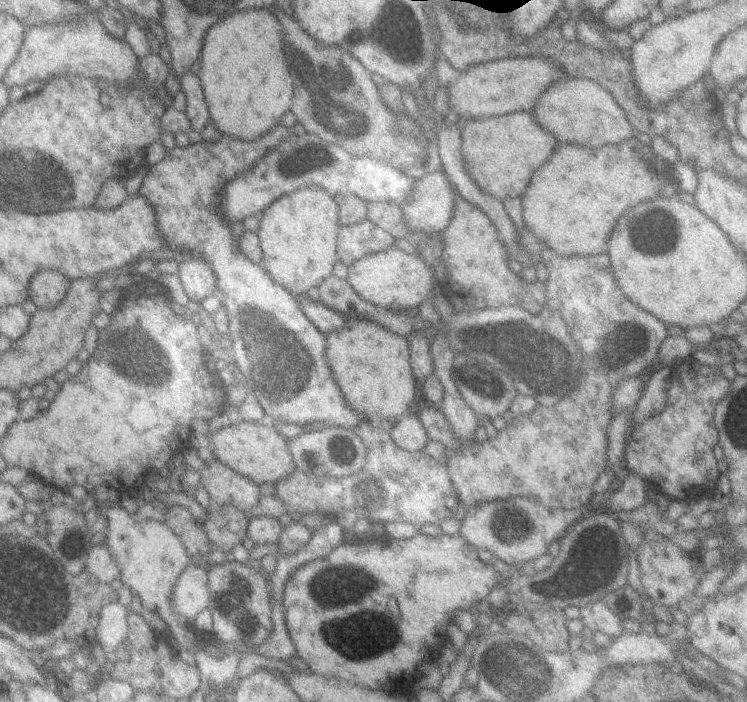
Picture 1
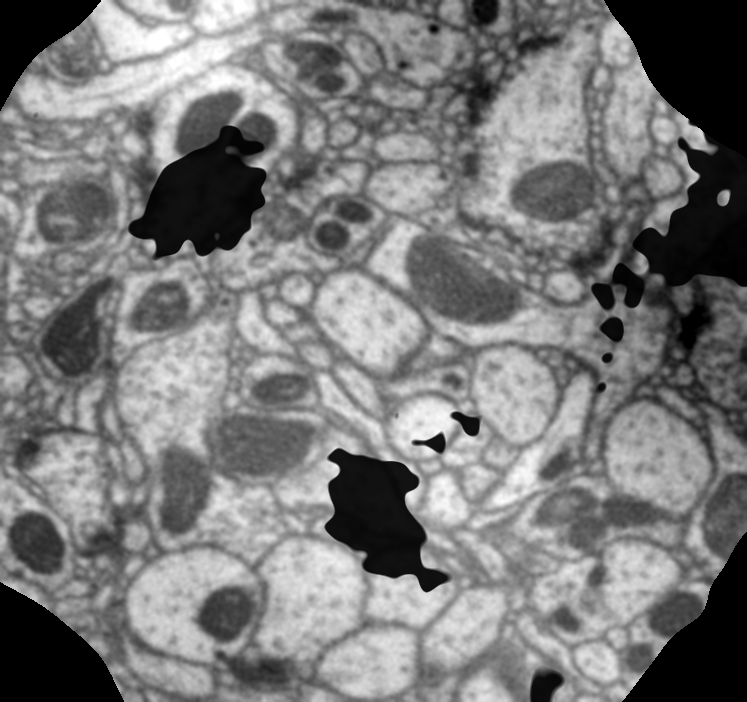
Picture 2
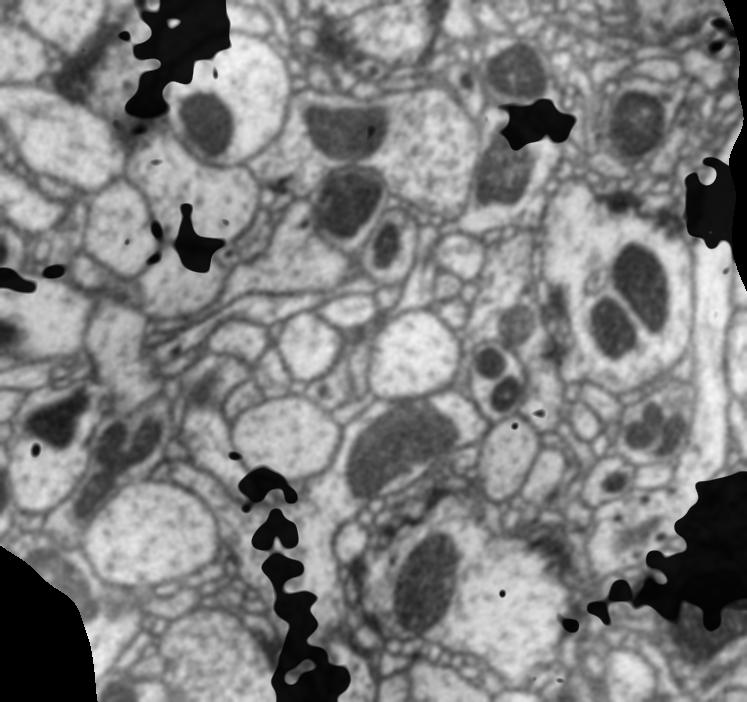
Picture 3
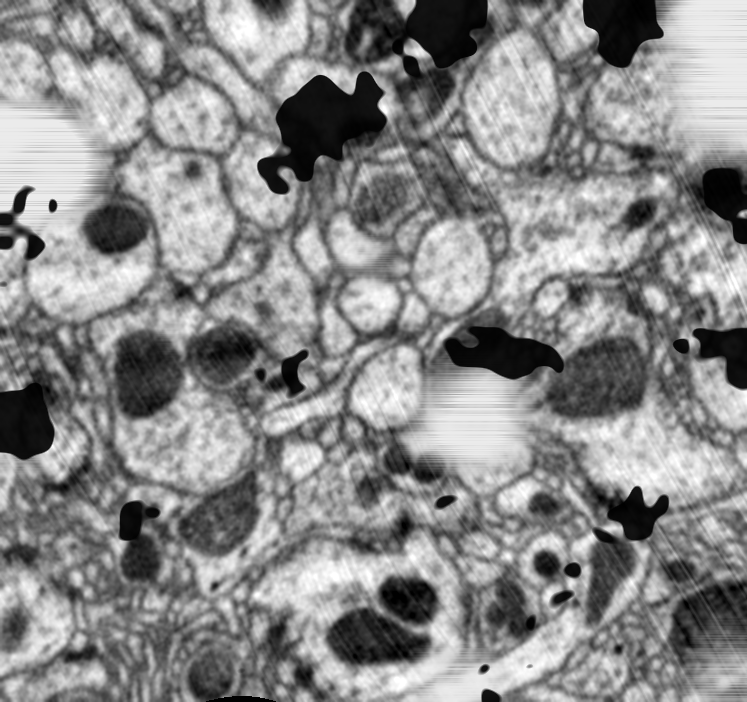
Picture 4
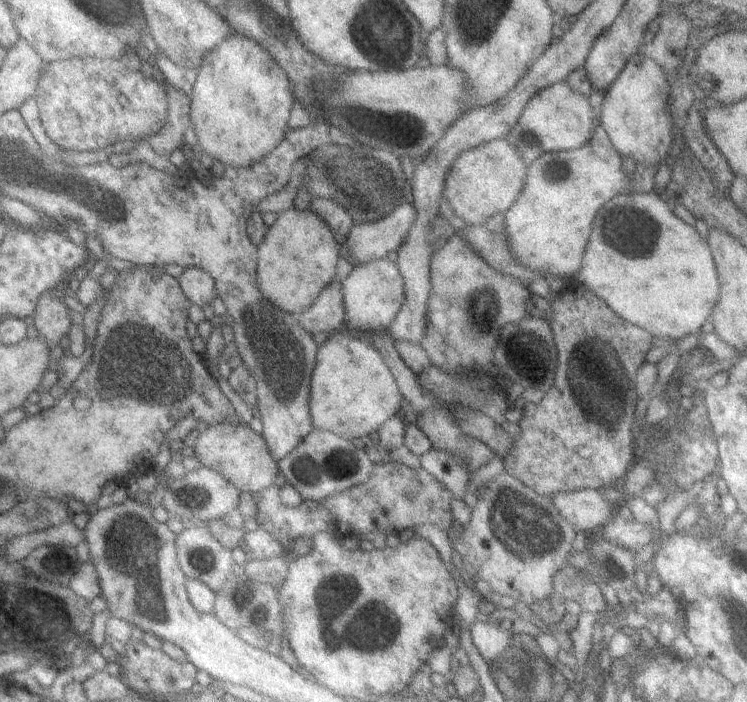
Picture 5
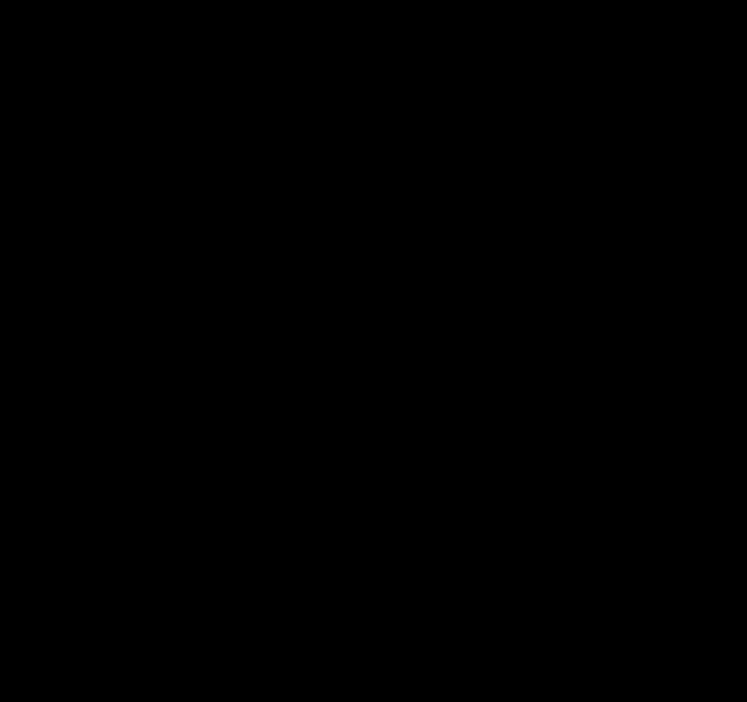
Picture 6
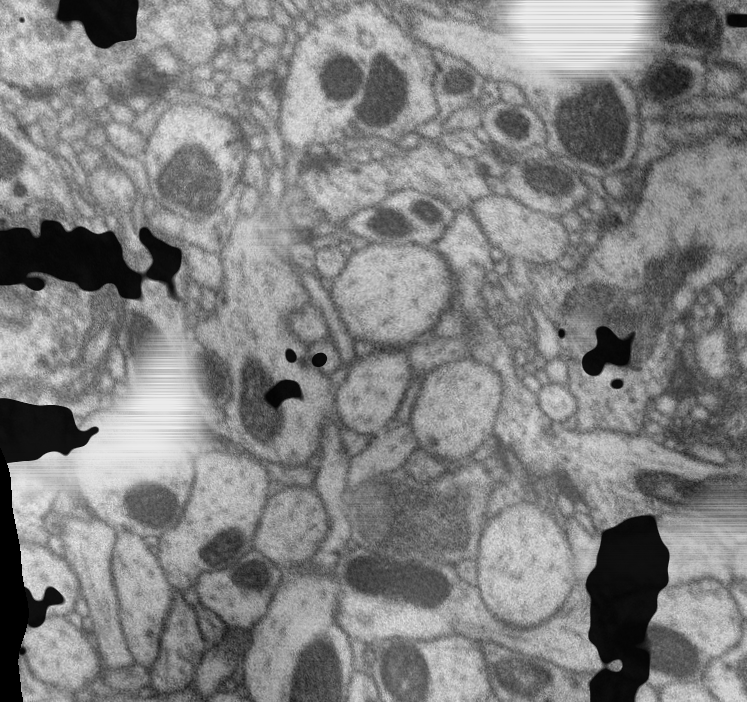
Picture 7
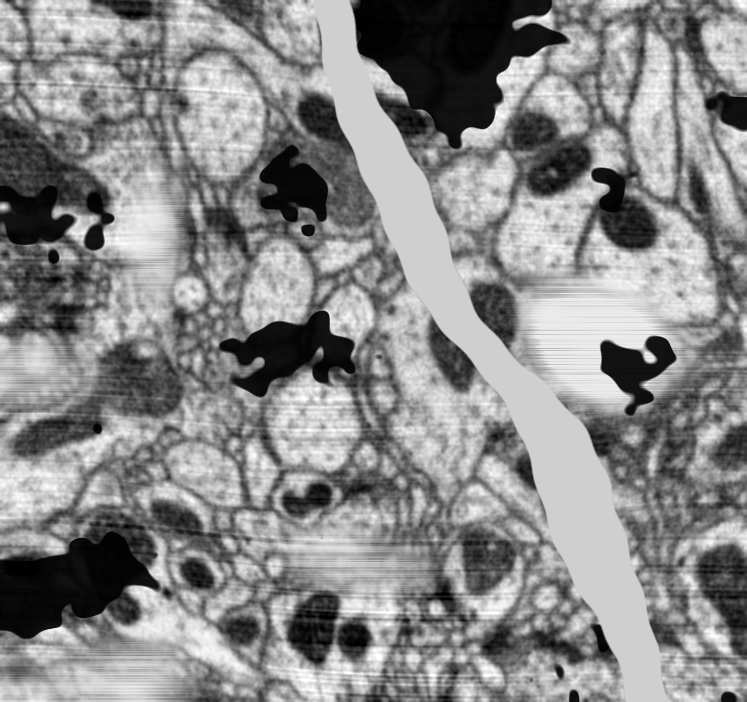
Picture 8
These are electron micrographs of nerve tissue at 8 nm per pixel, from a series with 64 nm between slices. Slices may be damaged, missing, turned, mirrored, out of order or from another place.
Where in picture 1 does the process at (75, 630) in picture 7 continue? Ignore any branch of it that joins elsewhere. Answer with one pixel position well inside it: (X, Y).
(738, 55)

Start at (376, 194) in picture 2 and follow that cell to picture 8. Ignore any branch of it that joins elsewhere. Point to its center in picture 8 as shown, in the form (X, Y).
(212, 475)

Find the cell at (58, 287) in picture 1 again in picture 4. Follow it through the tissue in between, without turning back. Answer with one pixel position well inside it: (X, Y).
(699, 322)

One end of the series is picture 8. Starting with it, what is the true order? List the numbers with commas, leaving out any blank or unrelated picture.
8, 7, 5, 4, 3, 2, 1

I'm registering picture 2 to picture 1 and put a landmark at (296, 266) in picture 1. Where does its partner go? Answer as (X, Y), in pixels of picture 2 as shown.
(502, 375)

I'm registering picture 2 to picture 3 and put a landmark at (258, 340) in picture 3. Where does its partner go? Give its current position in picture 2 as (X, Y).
(443, 473)

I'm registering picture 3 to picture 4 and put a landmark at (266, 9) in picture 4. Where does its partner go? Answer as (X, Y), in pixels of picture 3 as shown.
(38, 331)

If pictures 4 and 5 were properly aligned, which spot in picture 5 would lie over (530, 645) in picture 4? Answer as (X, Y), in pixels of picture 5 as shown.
(225, 641)

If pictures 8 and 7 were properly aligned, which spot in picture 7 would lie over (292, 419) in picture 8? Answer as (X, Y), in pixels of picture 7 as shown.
(429, 287)

